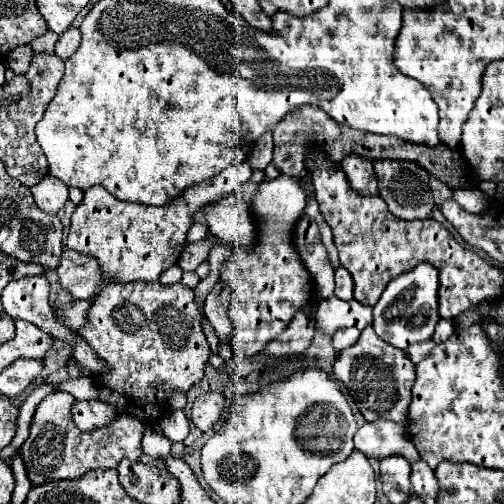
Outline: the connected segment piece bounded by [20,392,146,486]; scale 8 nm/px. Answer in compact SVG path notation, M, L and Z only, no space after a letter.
M66 392L48 394L36 408L30 424L30 436L20 448L22 460L32 486L54 482L54 480L76 480L90 470L116 468L122 458L138 460L142 454L140 440L146 430L132 416L120 416L114 420L112 428L96 428L90 432L78 430L70 420L70 406L74 398Z

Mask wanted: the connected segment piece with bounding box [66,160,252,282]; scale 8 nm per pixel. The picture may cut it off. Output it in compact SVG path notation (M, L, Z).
M246 160L232 164L214 180L188 188L178 200L172 200L168 206L162 208L118 200L102 186L88 188L82 202L72 214L72 226L66 246L80 254L94 256L112 282L156 282L166 268L178 262L180 252L186 244L186 232L192 226L192 214L202 208L202 204L220 200L222 196L240 190L240 186L250 176L252 168Z

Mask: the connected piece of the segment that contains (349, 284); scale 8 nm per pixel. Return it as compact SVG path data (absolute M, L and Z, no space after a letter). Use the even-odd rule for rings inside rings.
M336 268L336 290L334 296L340 300L352 300L352 292L354 292L354 282L352 276L346 272L346 268Z

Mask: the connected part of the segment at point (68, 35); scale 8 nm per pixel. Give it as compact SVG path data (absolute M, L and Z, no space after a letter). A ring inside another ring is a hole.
M68 28L68 30L58 38L54 52L56 52L62 60L66 60L66 58L70 58L70 56L78 50L78 46L80 46L80 32L78 32L76 28Z

